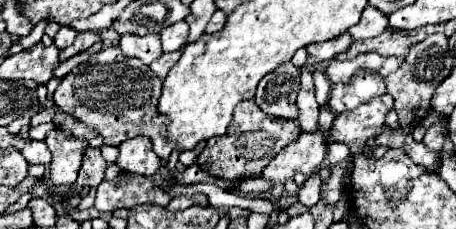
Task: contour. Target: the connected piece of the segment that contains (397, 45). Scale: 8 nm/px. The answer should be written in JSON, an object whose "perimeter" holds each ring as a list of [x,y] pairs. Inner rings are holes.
{"perimeter":[[[420,26],[416,30],[390,30],[386,28],[384,34],[372,38],[372,40],[354,41],[344,53],[336,56],[337,60],[347,60],[367,52],[378,52],[386,56],[404,56],[410,48],[410,44],[420,42],[426,38],[426,34],[438,32],[440,26]]]}

